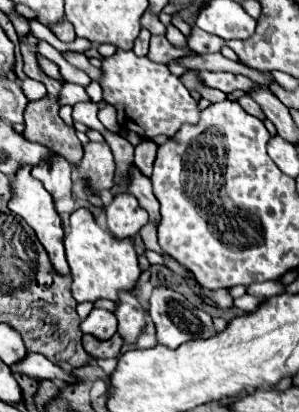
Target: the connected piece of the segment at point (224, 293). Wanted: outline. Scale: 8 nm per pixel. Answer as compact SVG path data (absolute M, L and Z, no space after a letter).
M198 283L198 289L200 289L202 297L214 301L218 307L222 307L222 309L232 307L232 301L234 301L234 299L232 299L232 295L230 295L230 289L216 289L216 291L212 291L212 289L204 289L200 283Z

